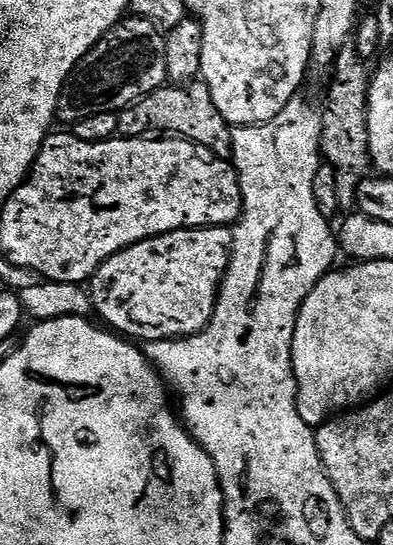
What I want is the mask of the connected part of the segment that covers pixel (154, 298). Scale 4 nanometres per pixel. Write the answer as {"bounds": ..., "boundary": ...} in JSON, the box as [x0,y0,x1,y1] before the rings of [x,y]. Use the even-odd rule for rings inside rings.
{"bounds":[88,226,234,344],"boundary":[[[229,226],[187,227],[185,231],[170,231],[166,235],[133,243],[108,257],[108,261],[100,264],[90,276],[88,290],[93,314],[98,314],[97,318],[109,330],[143,344],[199,335],[212,321],[214,306],[218,303],[218,288],[230,268],[230,250],[233,247],[234,232]]]}

